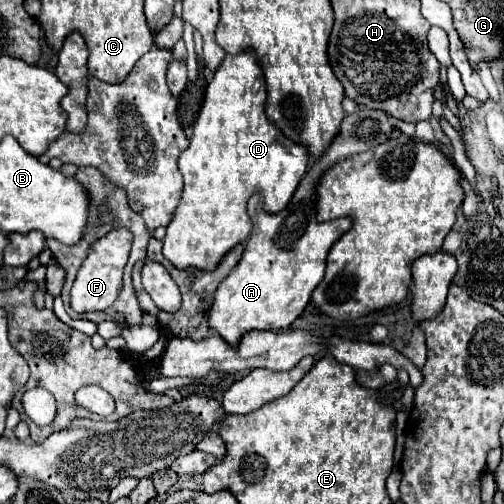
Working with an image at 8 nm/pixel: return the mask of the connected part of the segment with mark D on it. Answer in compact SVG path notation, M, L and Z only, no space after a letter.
M242 52L236 56L226 54L220 68L214 72L214 78L206 87L206 97L202 110L194 124L194 134L190 138L188 150L180 154L178 168L184 176L184 190L180 204L174 212L172 222L166 228L164 238L164 258L176 268L198 268L214 270L220 264L220 258L228 254L234 246L242 244L252 230L250 216L246 212L248 198L254 192L262 194L266 212L280 212L288 206L296 186L308 170L308 150L300 144L288 140L264 114L266 104L266 82L262 68L252 52Z

